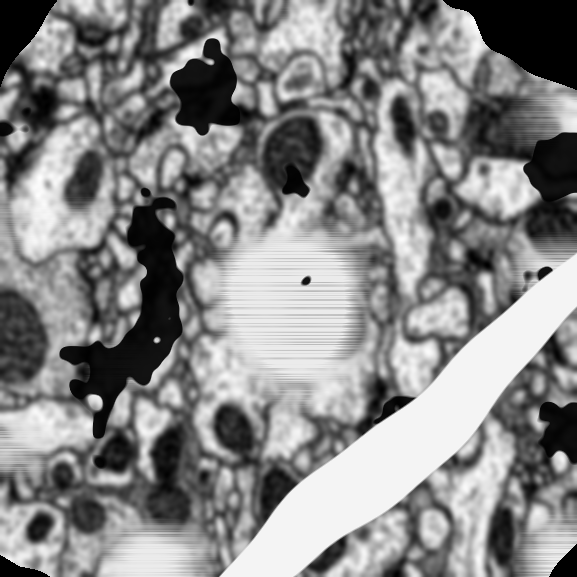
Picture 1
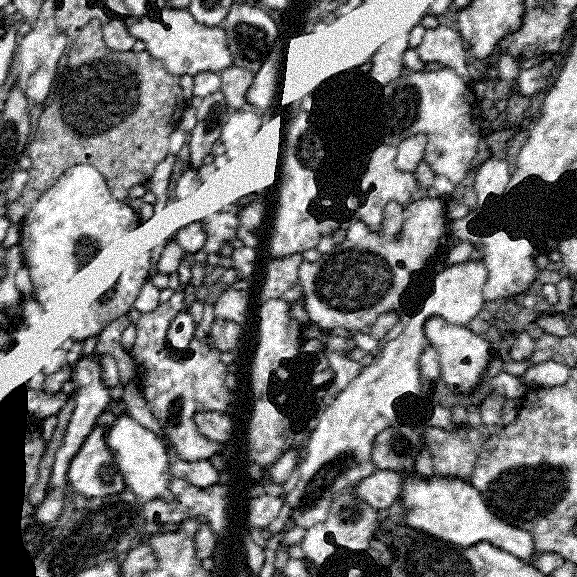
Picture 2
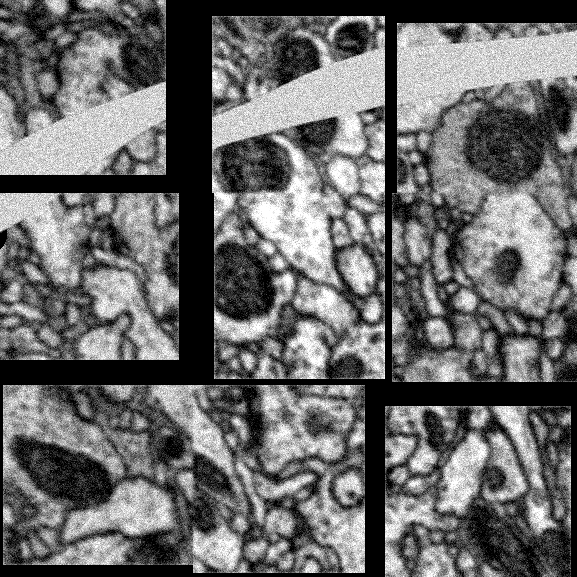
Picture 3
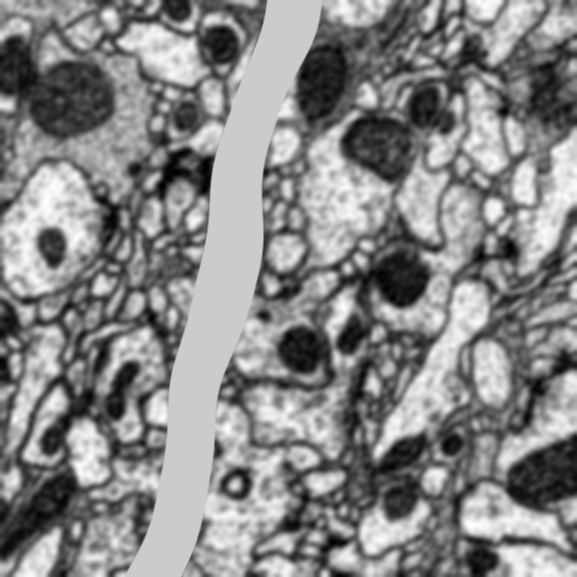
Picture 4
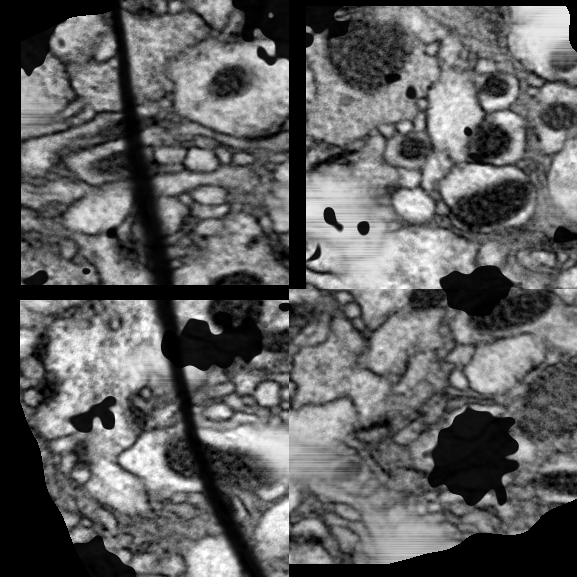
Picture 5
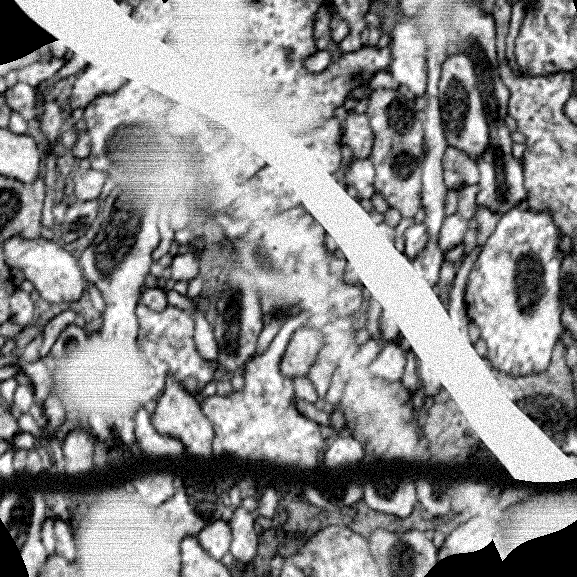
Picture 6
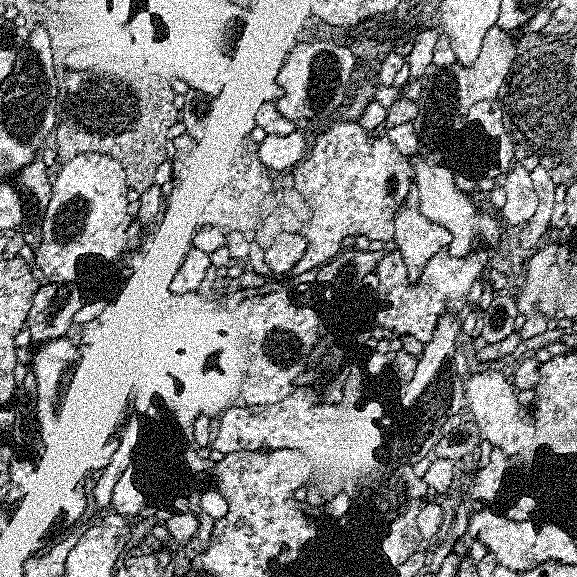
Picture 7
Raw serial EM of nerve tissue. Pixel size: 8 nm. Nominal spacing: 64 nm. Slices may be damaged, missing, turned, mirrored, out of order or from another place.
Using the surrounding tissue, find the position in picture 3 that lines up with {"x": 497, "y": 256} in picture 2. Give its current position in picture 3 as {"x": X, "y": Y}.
{"x": 68, "y": 254}

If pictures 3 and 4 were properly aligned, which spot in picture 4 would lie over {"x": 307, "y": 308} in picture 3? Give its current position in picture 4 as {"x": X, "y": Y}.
{"x": 337, "y": 292}

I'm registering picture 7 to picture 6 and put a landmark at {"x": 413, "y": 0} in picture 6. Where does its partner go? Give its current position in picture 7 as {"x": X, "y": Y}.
{"x": 108, "y": 530}

